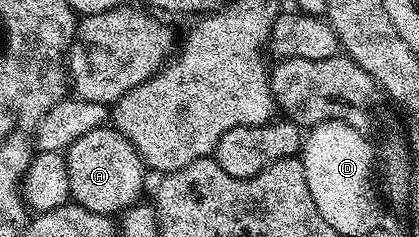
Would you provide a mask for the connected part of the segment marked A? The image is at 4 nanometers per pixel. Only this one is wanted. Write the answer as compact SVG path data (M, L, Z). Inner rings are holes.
M107 125L78 136L66 151L68 161L68 193L77 206L95 214L119 215L141 201L146 167L136 151L115 128Z

